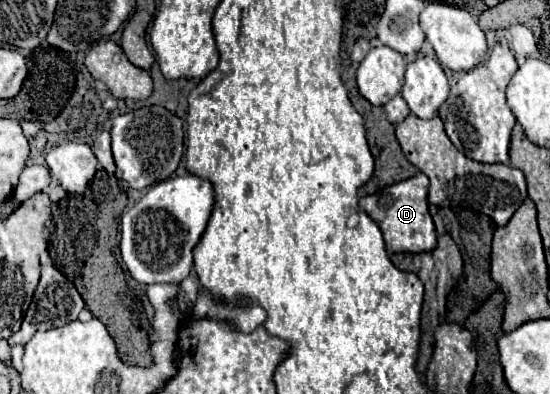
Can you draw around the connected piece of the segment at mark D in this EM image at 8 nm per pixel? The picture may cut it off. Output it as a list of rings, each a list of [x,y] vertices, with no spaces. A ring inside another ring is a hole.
[[[418,173],[410,179],[398,181],[374,195],[360,199],[360,207],[378,223],[388,253],[424,253],[436,247],[436,231],[428,213],[428,177]]]

